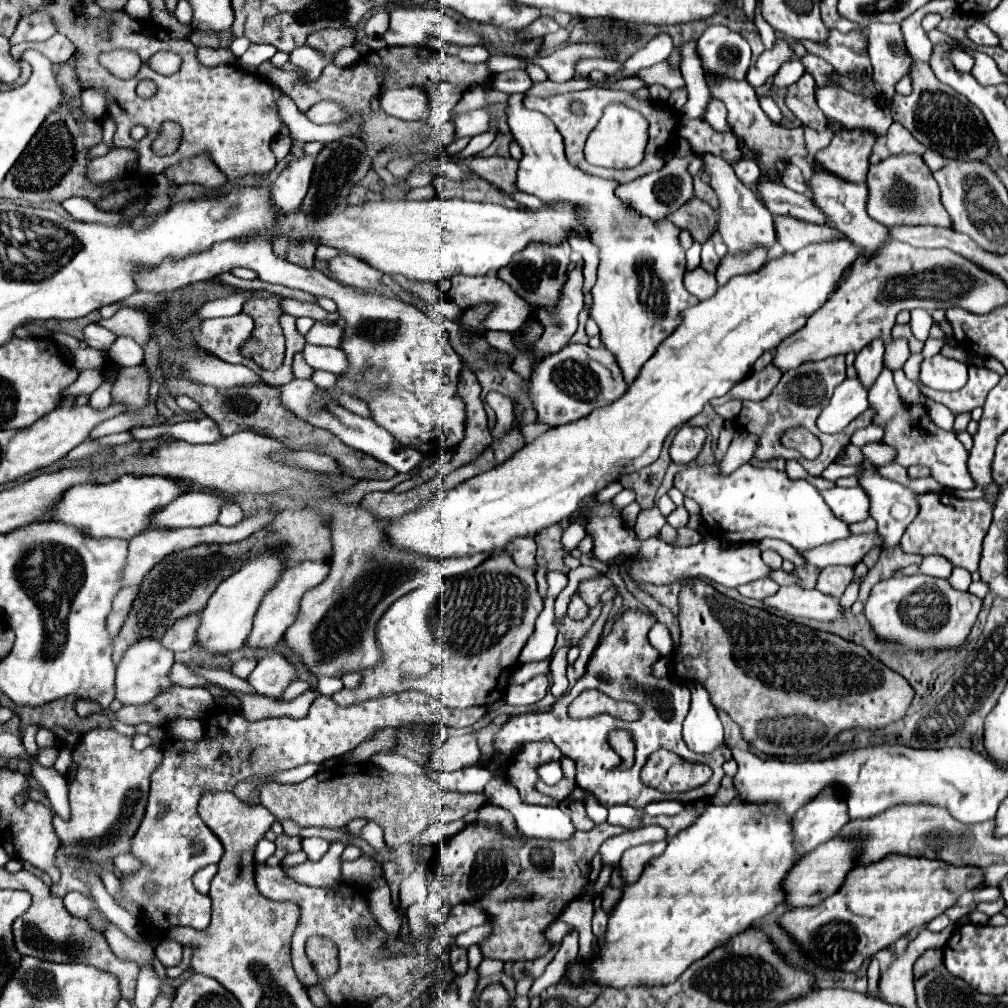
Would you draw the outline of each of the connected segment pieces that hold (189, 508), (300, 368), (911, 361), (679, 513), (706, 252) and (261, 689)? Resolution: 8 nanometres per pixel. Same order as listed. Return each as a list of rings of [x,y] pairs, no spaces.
[[[187,492],[175,502],[155,514],[153,526],[157,528],[185,528],[185,526],[207,526],[215,524],[223,504],[233,502],[225,496],[207,492]]]
[[[295,354],[293,358],[293,376],[295,378],[311,378],[313,374],[313,368],[303,360],[301,354]]]
[[[912,354],[904,364],[903,370],[909,380],[918,380],[920,364],[923,361],[921,354]]]
[[[677,508],[677,510],[671,512],[665,520],[667,520],[669,526],[673,526],[673,528],[681,528],[681,526],[687,524],[687,520],[689,520],[689,512],[687,512],[685,508]]]
[[[712,237],[707,240],[707,244],[702,245],[702,248],[701,266],[703,266],[703,268],[707,268],[709,272],[713,272],[713,274],[715,274],[715,270],[717,270],[717,266],[719,266],[719,256],[717,256],[717,254],[715,254],[715,250],[713,250]]]
[[[271,652],[269,656],[257,662],[257,668],[249,674],[247,682],[255,688],[257,694],[279,698],[285,692],[285,688],[297,678],[299,674],[287,658],[279,652]]]

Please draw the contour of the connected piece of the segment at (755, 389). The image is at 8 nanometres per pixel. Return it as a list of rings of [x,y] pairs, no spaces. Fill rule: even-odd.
[[[769,364],[761,372],[753,372],[749,378],[735,384],[735,388],[731,388],[723,398],[713,400],[711,404],[717,406],[717,404],[725,404],[727,400],[765,400],[777,386],[779,378],[781,372],[773,364]]]

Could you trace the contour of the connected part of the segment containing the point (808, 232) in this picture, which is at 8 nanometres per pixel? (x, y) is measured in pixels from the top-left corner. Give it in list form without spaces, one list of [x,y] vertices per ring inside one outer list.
[[[777,216],[775,230],[777,230],[777,240],[785,252],[797,252],[799,248],[807,244],[843,238],[843,234],[837,232],[835,228],[829,228],[825,224],[823,226],[809,224],[797,218],[789,218],[789,216]]]

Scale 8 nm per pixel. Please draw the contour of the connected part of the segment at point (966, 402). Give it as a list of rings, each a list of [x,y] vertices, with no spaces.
[[[969,366],[969,382],[957,392],[935,392],[927,386],[919,386],[919,390],[927,398],[947,406],[956,416],[971,412],[973,408],[981,406],[989,394],[989,390],[993,386],[997,386],[997,380],[999,380],[999,374],[993,370],[981,368],[981,366]]]

